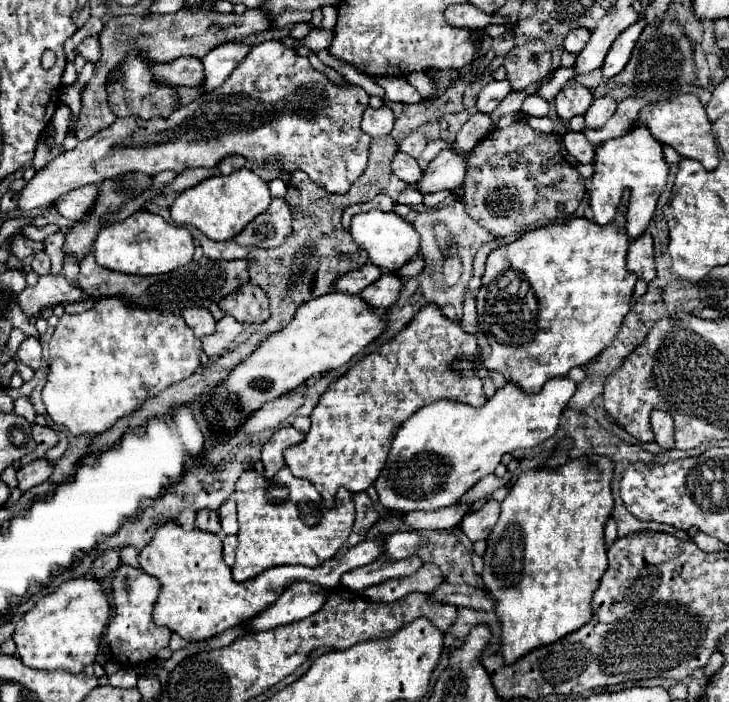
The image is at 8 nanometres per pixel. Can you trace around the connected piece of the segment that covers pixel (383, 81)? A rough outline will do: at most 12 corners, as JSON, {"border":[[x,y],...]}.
{"border":[[402,76],[376,78],[386,100],[418,104],[422,96]]}

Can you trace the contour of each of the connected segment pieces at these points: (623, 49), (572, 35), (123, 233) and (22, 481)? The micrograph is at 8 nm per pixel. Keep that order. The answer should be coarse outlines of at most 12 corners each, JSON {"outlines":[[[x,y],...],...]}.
{"outlines":[[[640,18],[616,38],[602,72],[606,80],[624,70],[646,28]],[[574,28],[564,40],[566,52],[578,54],[590,40],[588,28]],[[136,212],[104,226],[92,254],[102,268],[154,276],[186,266],[184,226]],[[46,458],[18,470],[18,488],[26,492],[52,476],[54,462]]]}

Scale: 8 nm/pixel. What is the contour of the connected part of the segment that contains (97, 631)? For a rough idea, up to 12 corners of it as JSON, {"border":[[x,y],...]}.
{"border":[[94,578],[40,598],[16,624],[34,670],[82,672],[110,604]]}

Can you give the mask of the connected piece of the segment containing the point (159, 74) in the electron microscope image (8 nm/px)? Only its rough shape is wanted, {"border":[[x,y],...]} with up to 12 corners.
{"border":[[198,58],[156,64],[156,80],[170,86],[198,88],[204,66]]}

